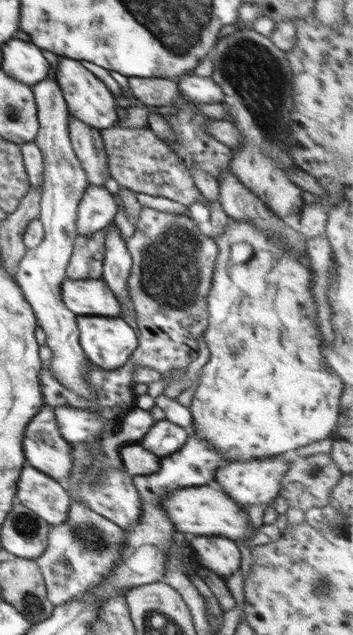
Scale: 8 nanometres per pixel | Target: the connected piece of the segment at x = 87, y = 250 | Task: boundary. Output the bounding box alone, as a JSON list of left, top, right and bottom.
[67,224,111,280]

